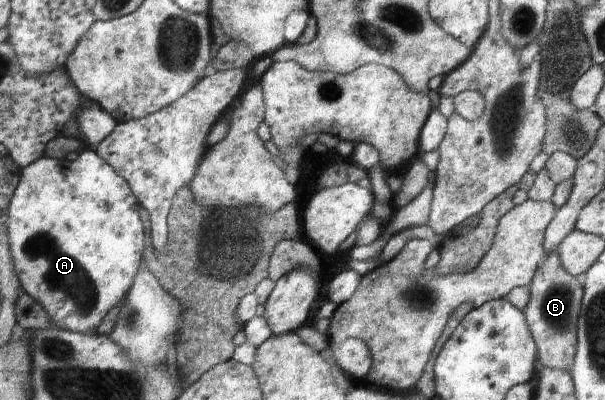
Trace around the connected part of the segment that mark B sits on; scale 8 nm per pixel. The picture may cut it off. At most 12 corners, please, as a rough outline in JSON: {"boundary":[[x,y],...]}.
{"boundary":[[557,248],[544,254],[524,310],[541,367],[567,371],[583,293]]}

